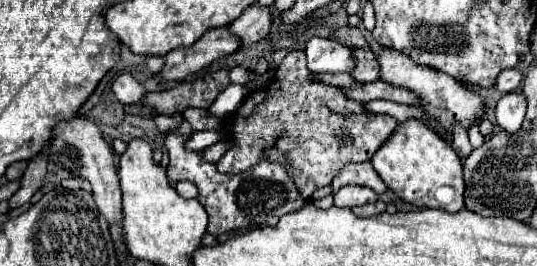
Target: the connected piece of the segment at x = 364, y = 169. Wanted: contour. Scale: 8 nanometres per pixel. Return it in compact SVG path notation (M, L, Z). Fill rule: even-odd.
M369 161L367 163L349 163L347 167L343 167L331 183L331 193L335 195L345 185L365 185L365 187L371 187L373 191L377 191L377 193L387 191L387 185L375 173L375 169L371 167Z

